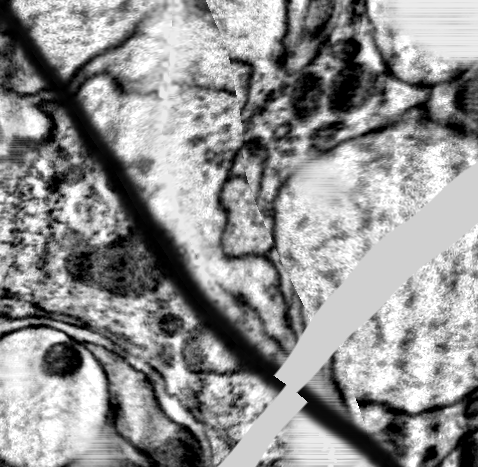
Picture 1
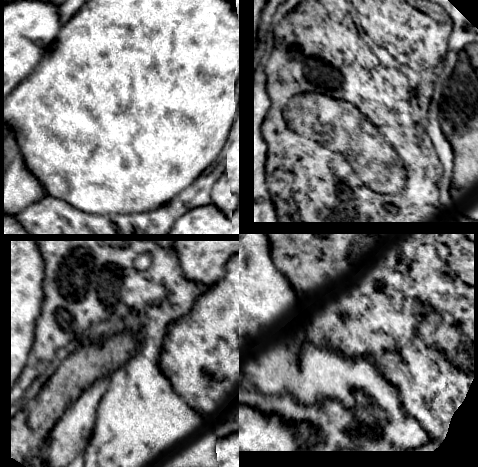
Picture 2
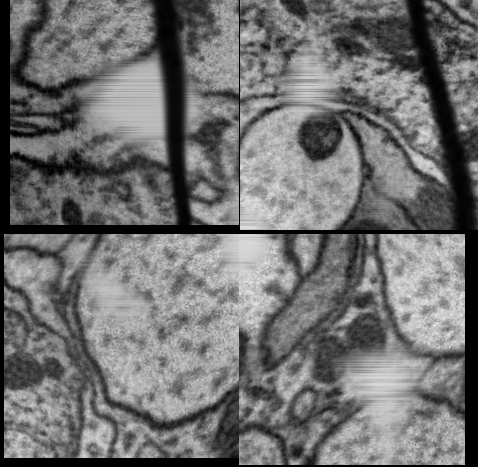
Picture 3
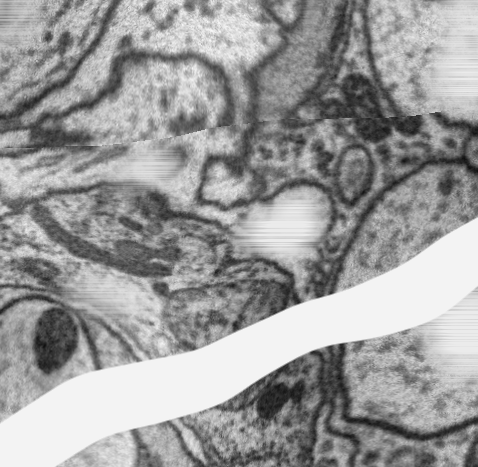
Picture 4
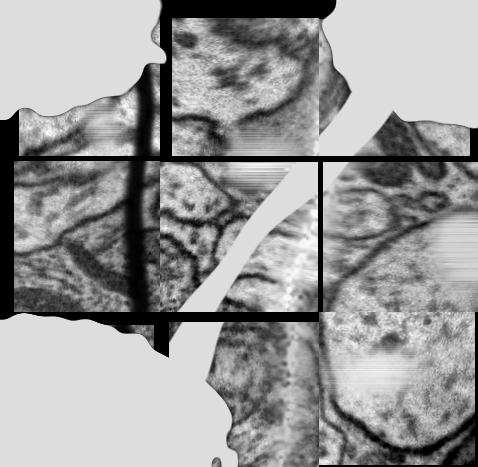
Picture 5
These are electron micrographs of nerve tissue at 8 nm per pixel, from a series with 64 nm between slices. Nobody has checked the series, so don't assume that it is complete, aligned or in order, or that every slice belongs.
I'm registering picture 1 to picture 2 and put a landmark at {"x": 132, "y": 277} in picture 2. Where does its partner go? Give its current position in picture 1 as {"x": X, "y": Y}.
{"x": 286, "y": 118}

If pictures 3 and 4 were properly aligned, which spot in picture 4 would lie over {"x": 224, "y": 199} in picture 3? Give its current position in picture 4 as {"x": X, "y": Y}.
{"x": 239, "y": 194}

